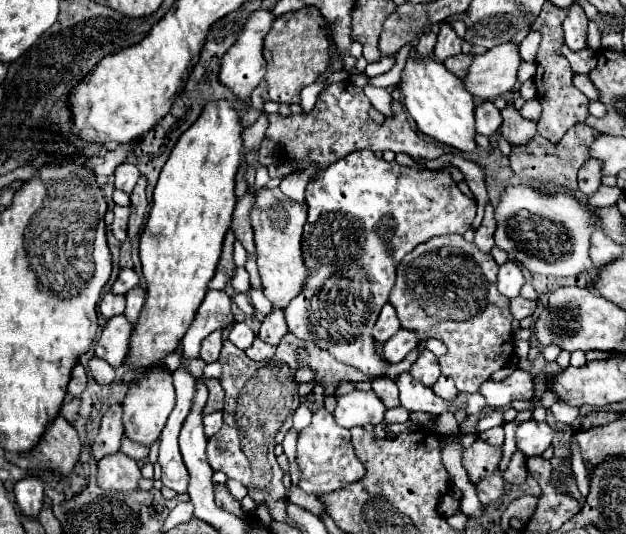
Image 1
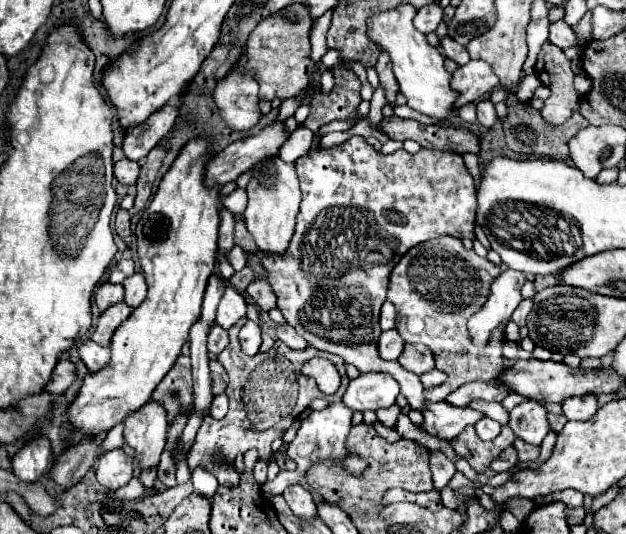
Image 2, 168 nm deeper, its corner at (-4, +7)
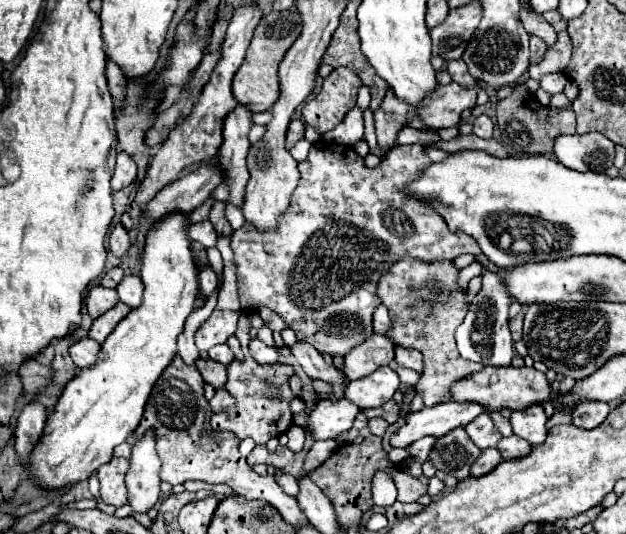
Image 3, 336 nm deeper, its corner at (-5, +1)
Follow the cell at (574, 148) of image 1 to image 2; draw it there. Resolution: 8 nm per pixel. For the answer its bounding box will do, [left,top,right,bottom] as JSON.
[504,102,588,160]

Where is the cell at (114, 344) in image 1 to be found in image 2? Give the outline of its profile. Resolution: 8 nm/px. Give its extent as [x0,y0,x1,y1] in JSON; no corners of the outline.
[92,302,132,348]

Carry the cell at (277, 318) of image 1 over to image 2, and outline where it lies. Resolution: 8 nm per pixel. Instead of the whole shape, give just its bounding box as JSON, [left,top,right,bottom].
[276,324,308,350]

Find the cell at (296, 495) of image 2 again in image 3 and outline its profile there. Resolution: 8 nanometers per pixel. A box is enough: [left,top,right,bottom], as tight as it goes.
[277,474,299,496]

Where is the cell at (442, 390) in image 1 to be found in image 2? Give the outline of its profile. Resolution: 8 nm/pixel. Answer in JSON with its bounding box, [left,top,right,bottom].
[420,370,446,388]

